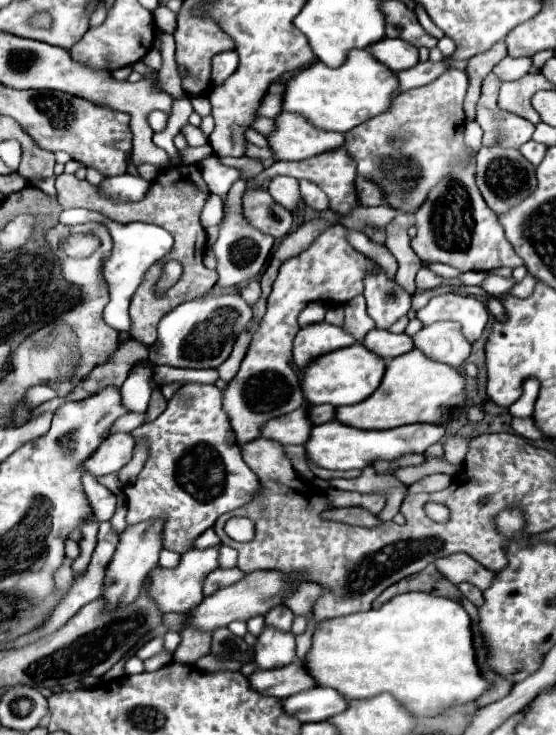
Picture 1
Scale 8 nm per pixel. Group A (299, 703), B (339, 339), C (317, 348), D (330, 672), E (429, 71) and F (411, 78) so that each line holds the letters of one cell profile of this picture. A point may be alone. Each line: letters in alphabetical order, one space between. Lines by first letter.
A
B C
D
E F

